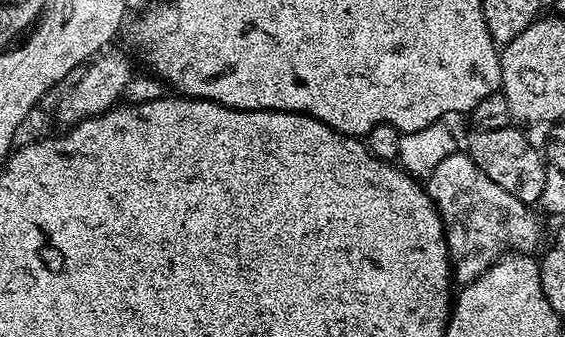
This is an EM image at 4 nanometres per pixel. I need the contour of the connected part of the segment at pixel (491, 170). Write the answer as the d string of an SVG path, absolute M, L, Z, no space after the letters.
M513 125L495 130L479 130L471 133L470 147L468 153L470 158L491 180L496 180L504 192L512 192L516 200L527 204L538 204L541 200L541 193L544 189L545 172L547 163L544 161L544 154L538 150L521 134L514 130Z

